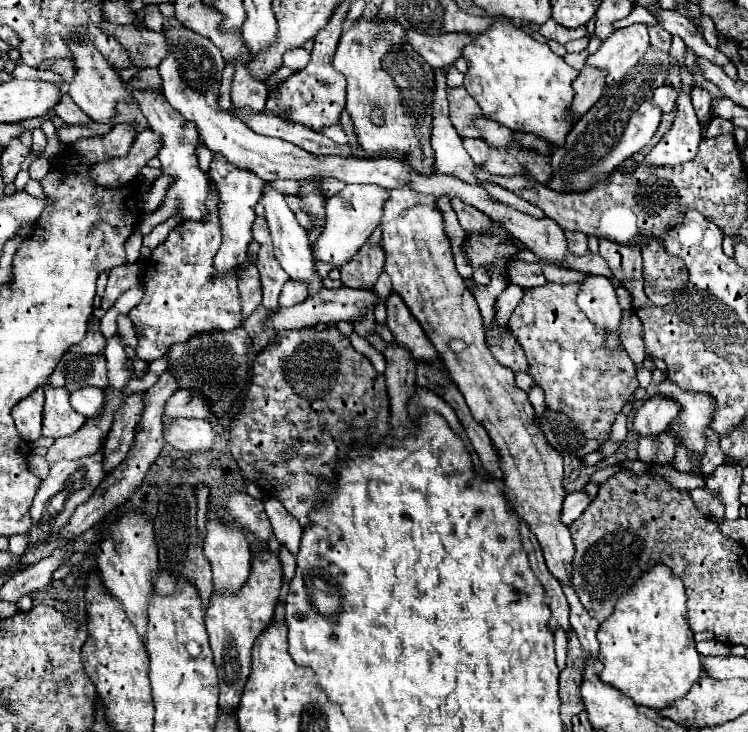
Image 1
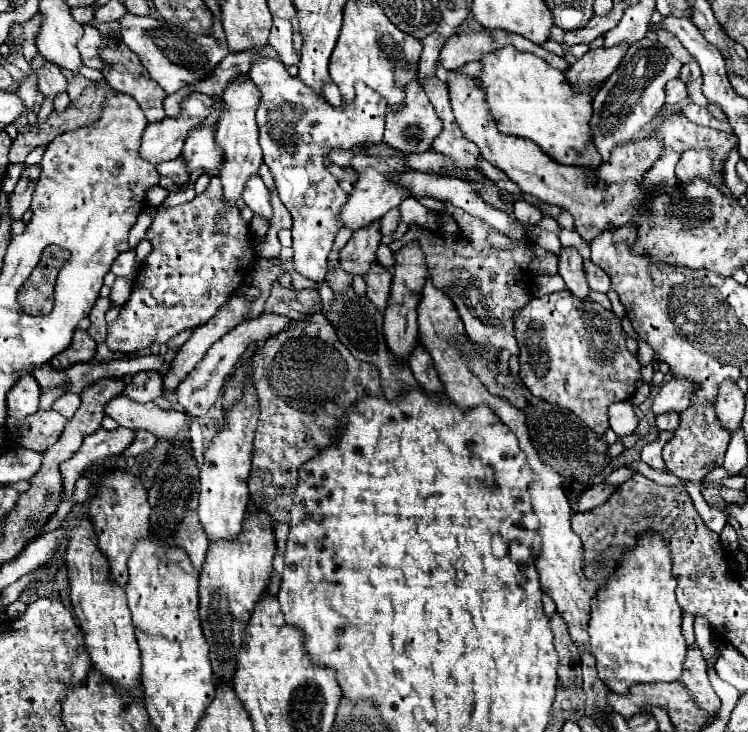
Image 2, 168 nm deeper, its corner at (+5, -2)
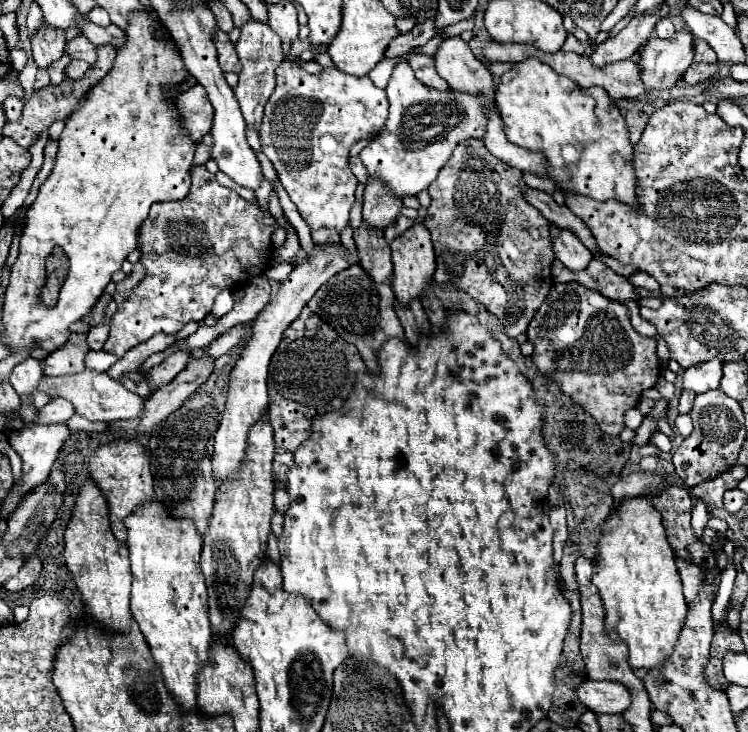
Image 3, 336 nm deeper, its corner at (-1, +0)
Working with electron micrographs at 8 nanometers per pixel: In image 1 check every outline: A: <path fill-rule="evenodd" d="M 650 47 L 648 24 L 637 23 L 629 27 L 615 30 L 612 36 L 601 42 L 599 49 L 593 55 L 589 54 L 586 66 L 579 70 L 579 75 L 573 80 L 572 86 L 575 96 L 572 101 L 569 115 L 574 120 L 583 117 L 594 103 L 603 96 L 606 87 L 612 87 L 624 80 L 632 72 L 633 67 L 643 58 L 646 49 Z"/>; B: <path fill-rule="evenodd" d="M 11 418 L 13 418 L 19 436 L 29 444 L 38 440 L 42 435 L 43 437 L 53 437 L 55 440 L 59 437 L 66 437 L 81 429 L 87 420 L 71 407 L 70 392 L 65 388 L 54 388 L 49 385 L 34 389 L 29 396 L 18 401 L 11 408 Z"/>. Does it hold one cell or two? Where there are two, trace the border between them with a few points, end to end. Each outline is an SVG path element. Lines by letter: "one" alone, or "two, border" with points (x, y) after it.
A: two, border (585, 66), (597, 67), (603, 70), (606, 73), (605, 84), (607, 86)
B: two, border (44, 386), (44, 403), (41, 414), (42, 434)

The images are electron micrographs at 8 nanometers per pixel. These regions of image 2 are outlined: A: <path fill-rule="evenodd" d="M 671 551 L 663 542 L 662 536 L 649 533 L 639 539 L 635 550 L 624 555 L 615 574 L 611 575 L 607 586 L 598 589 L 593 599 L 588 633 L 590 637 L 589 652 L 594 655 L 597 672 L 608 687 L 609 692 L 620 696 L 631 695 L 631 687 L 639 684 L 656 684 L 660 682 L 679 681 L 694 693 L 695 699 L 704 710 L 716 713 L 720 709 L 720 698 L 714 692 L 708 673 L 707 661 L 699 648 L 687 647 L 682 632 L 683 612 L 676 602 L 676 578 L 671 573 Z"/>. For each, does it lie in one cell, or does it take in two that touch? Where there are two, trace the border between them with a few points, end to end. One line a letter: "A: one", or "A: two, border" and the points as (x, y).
A: two, border (689, 648), (683, 664), (678, 679)

